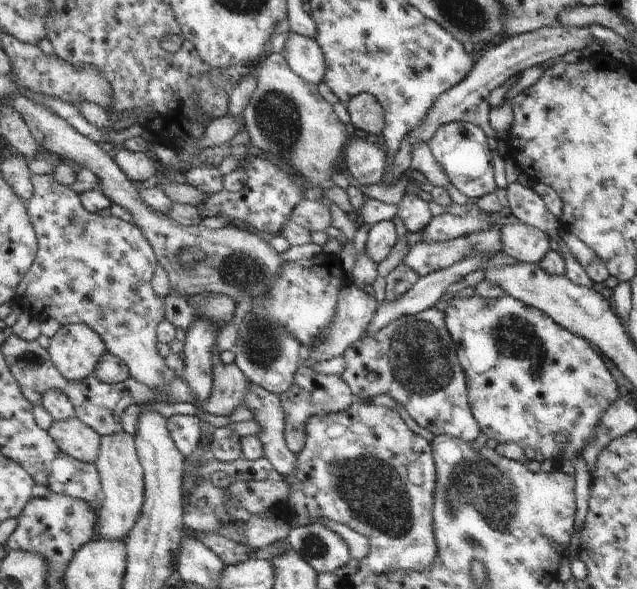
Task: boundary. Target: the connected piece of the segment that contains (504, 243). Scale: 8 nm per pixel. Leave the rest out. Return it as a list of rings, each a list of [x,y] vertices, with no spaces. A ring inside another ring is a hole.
[[[511,224],[511,226],[499,226],[499,240],[501,240],[501,250],[515,258],[517,262],[527,262],[527,264],[537,264],[541,258],[547,254],[549,244],[547,244],[547,234],[531,228],[527,224]]]

